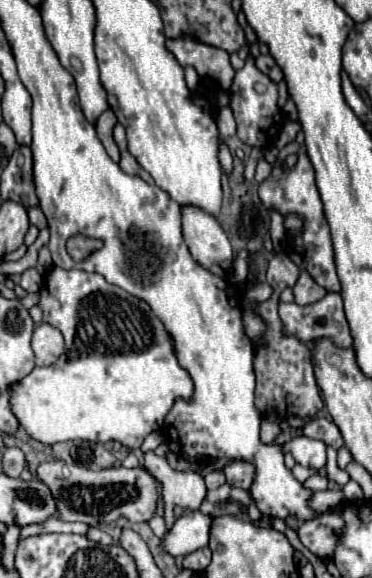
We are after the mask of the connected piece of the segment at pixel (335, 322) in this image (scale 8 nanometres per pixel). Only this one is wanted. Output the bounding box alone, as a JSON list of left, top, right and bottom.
[278,292,352,348]

